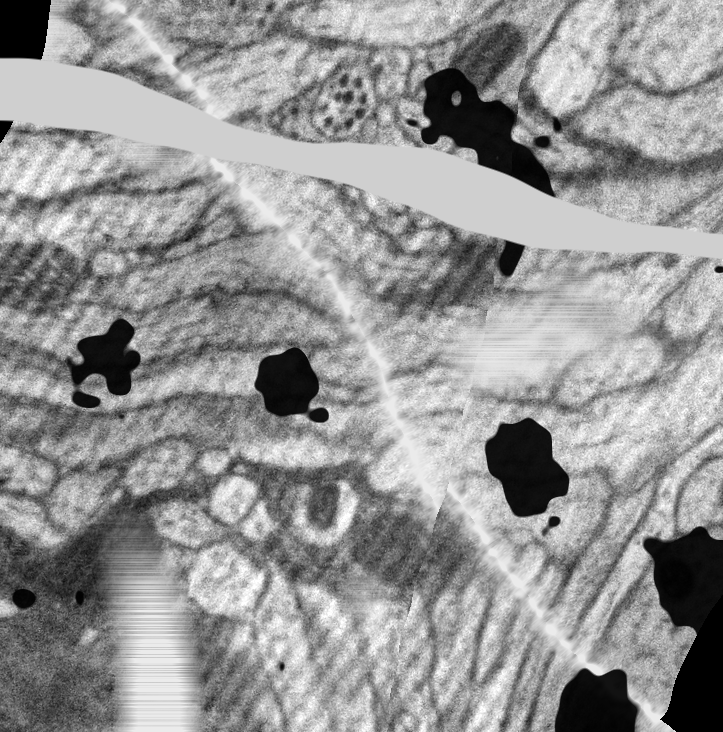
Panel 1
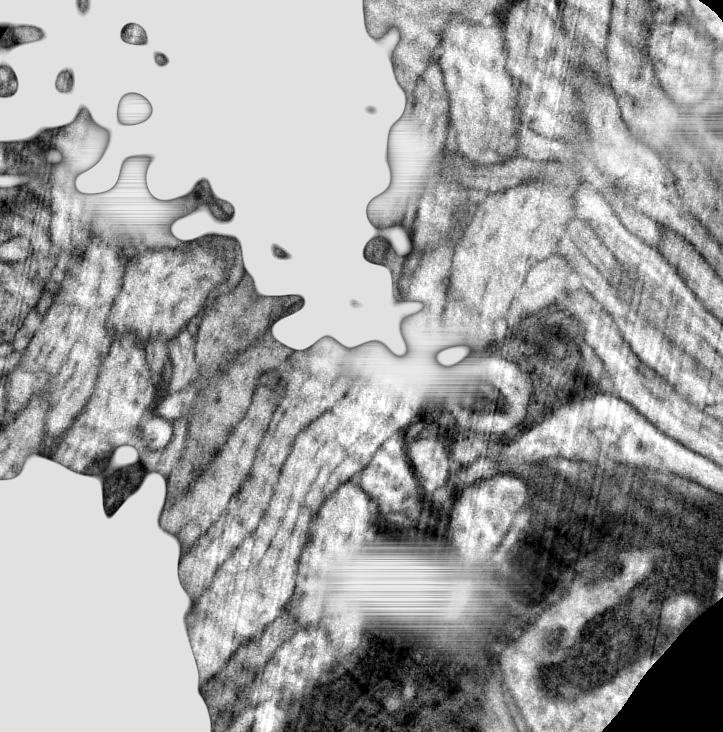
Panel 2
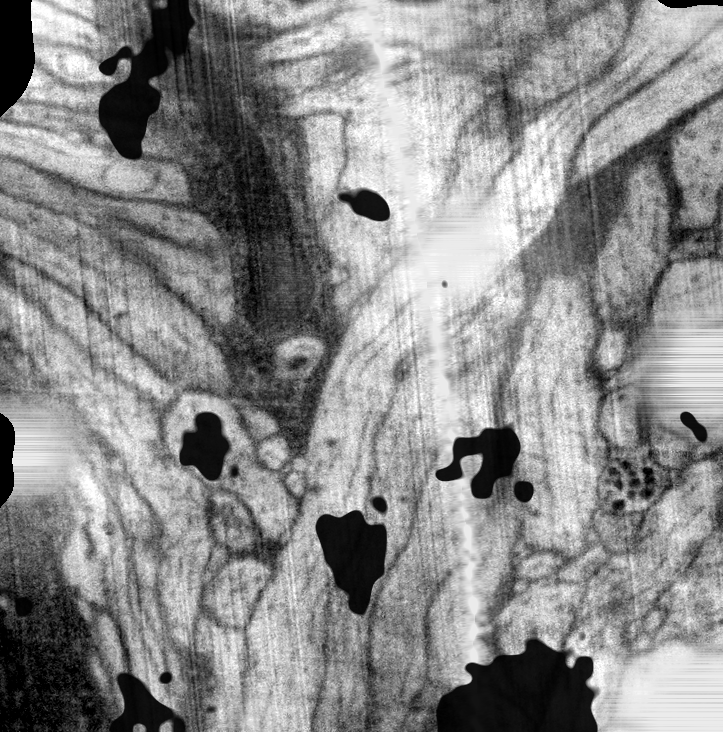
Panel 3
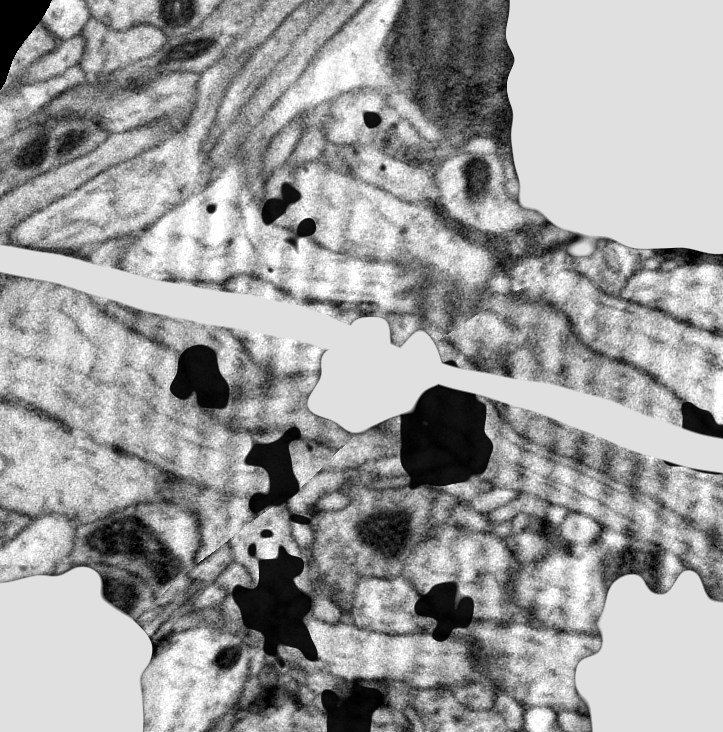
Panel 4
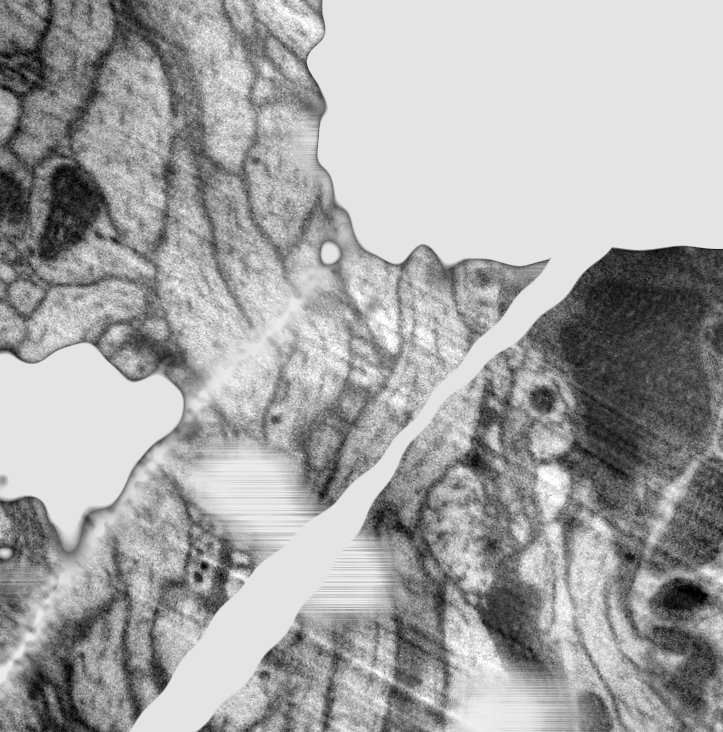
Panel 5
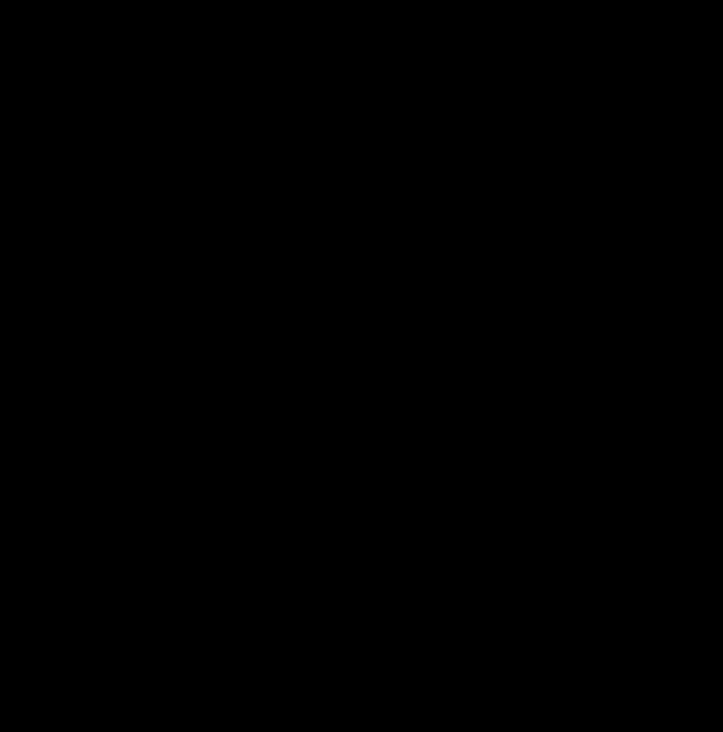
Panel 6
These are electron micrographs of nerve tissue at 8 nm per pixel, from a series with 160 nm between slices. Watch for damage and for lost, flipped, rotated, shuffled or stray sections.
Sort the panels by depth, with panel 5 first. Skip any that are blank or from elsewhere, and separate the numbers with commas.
5, 4, 2, 1, 3

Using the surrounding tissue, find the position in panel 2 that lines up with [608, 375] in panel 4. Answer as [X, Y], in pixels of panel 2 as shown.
[275, 473]

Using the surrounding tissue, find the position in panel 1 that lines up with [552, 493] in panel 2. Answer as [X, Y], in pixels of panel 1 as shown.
[264, 629]

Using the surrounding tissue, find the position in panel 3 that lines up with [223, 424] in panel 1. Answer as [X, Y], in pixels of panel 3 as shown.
[329, 489]

